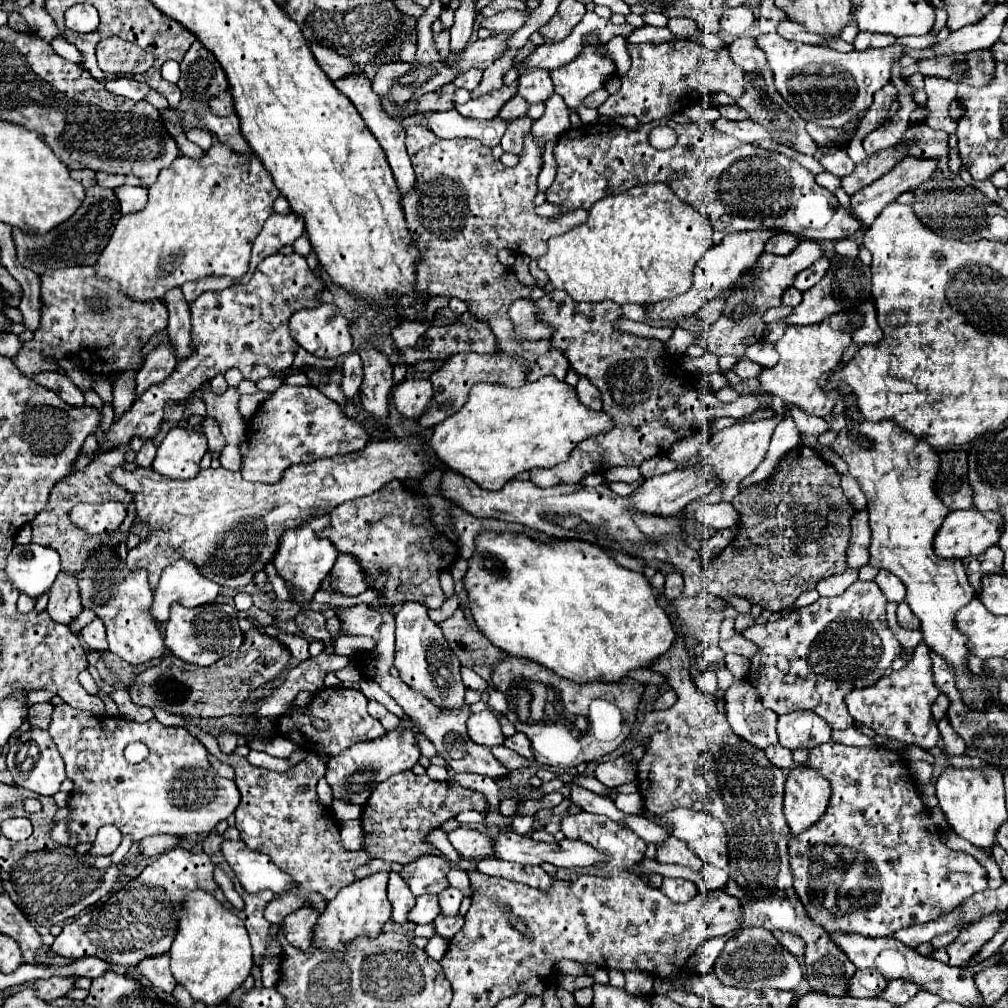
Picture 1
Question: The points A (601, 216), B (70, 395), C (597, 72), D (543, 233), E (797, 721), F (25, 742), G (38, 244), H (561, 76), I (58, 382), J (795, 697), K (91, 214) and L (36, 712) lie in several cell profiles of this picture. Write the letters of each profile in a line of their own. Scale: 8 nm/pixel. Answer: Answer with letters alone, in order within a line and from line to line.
A
B I
C H
D
E
F
G K
J
L

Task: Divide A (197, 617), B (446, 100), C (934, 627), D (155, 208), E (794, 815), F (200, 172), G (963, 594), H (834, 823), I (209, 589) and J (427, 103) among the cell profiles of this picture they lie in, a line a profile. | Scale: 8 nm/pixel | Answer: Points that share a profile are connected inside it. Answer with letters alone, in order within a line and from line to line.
A
B J
C G
D F
E
H
I

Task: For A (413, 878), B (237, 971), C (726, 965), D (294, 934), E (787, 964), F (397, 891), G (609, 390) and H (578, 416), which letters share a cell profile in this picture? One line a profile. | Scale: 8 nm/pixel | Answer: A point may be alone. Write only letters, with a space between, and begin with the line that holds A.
A
B
C E
D
F
G
H

